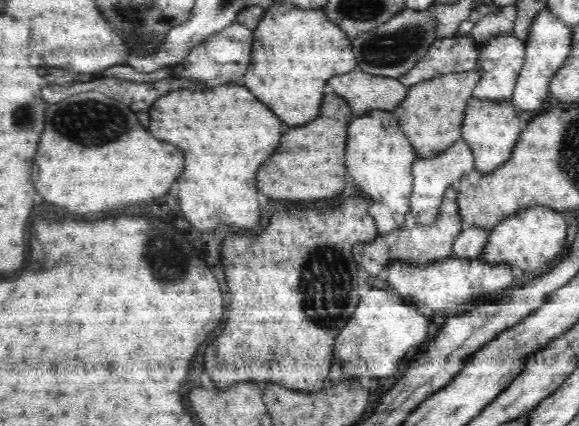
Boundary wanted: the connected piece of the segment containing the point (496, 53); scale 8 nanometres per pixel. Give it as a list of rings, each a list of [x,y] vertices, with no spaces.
[[[501,34],[491,38],[479,52],[476,70],[480,74],[472,97],[512,99],[517,77],[525,62],[526,47],[520,38]]]

